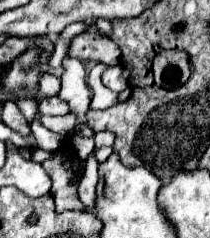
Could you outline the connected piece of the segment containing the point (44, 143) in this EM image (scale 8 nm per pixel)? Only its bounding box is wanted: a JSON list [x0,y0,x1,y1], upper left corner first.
[31,112,63,151]

